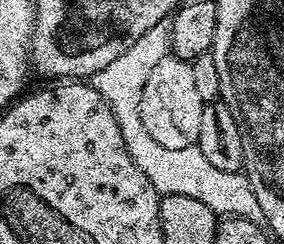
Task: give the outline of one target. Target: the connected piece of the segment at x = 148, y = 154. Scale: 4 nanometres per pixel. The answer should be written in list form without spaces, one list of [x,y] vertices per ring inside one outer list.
[[[167,24],[150,27],[146,35],[125,45],[122,55],[118,55],[114,63],[106,63],[106,67],[102,67],[102,71],[98,71],[94,78],[97,91],[107,99],[118,119],[124,142],[134,163],[142,167],[150,183],[154,183],[157,193],[161,195],[190,195],[190,199],[202,199],[202,203],[206,203],[206,207],[210,207],[218,215],[250,219],[255,225],[263,226],[262,207],[258,204],[258,195],[254,195],[254,187],[250,187],[248,176],[243,172],[222,171],[219,167],[213,167],[197,144],[173,151],[170,147],[162,147],[146,132],[140,110],[142,87],[146,87],[146,79],[150,79],[150,71],[156,66],[158,59],[169,56],[171,47]]]

